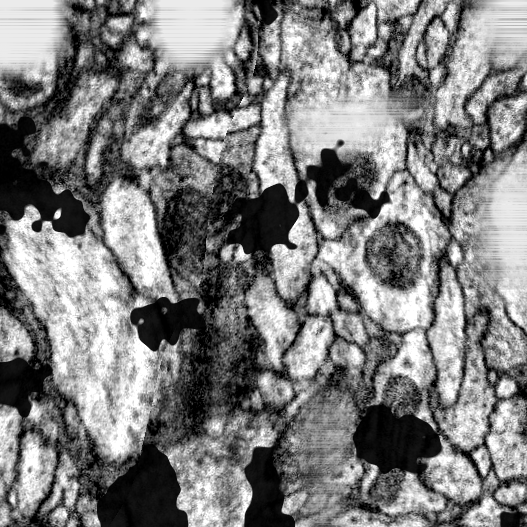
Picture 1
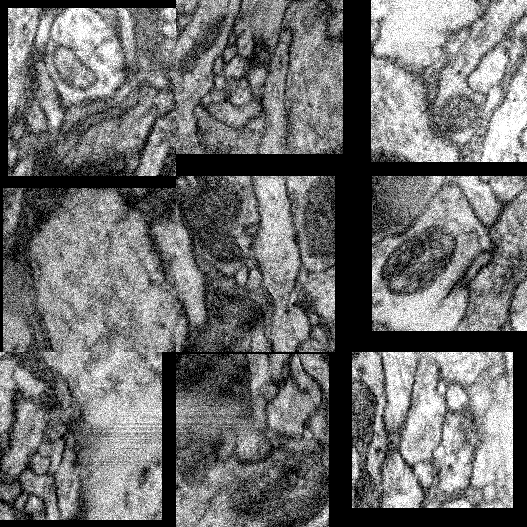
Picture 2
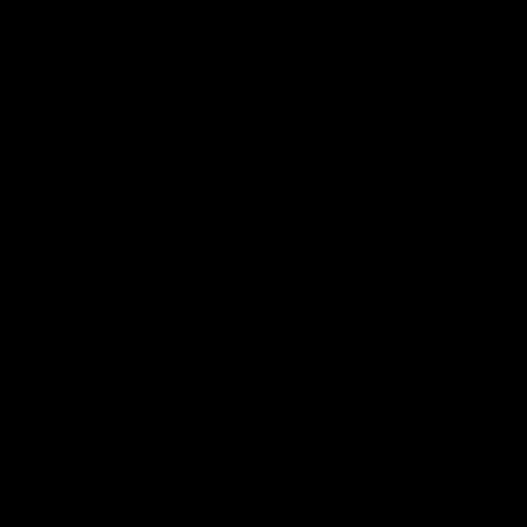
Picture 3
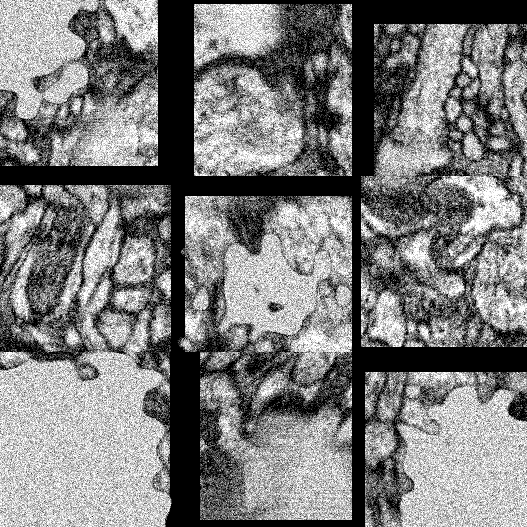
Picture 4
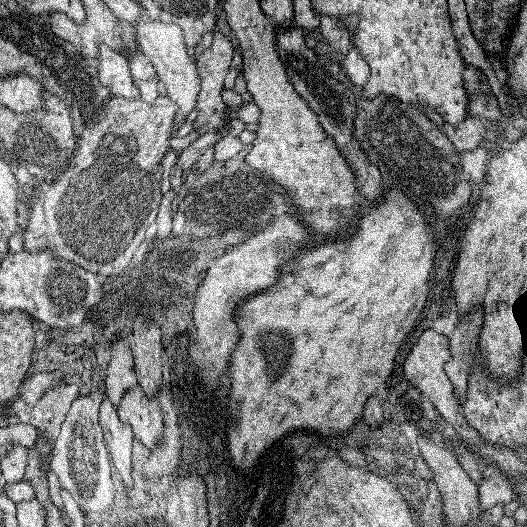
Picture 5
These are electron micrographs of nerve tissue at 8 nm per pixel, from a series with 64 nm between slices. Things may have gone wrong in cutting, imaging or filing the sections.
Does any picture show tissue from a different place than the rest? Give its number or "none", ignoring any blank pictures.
none

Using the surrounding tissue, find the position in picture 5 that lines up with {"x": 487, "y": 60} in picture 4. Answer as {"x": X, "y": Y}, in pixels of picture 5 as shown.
{"x": 217, "y": 69}

